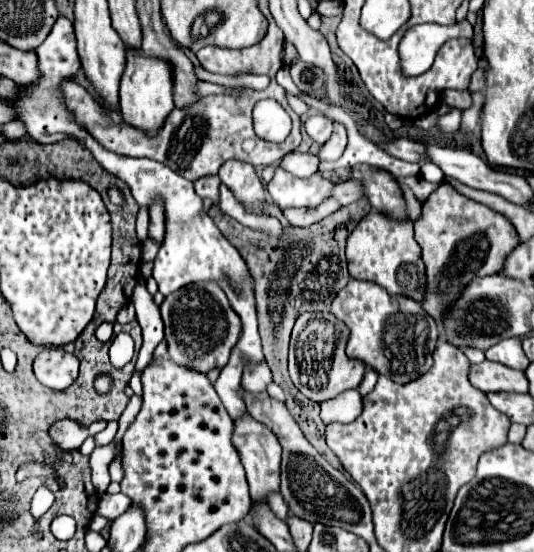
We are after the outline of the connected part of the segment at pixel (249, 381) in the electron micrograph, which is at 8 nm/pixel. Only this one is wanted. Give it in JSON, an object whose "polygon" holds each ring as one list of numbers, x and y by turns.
{"polygon":[[266,362,258,366,246,366,246,374,242,374,242,388,252,394,266,392,270,382,272,382,272,372,266,366]]}

